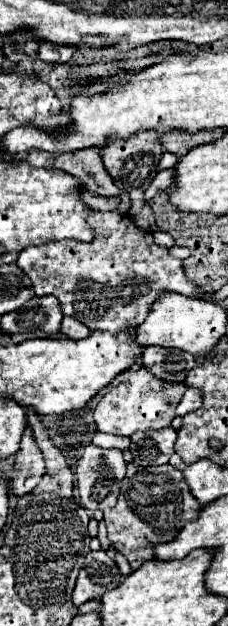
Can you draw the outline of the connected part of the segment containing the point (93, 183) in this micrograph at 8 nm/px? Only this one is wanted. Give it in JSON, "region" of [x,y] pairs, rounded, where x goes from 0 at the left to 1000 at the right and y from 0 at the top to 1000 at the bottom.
{"region":[[[368,236],[368,240],[325,240],[307,246],[228,246],[228,243],[123,243],[114,256],[140,265],[175,268],[254,268],[281,272],[316,281],[333,281],[360,294],[360,300],[421,307],[430,313],[456,316],[518,316],[518,335],[561,339],[570,332],[570,313],[518,304],[500,297],[491,284],[465,278],[447,256],[439,256],[439,236]]]}

